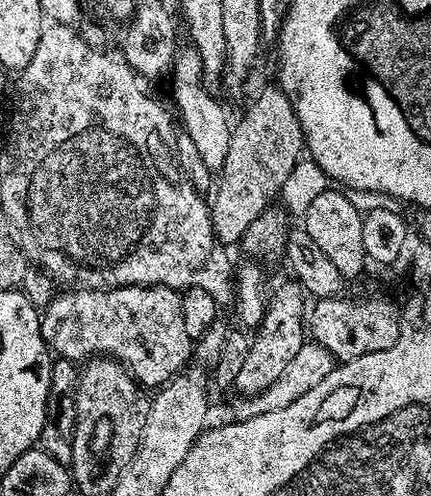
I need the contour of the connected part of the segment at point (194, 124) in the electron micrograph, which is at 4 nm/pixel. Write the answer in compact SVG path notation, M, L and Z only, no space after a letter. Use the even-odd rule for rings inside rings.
M193 49L180 50L176 54L169 72L171 79L171 95L175 98L175 107L179 110L179 119L183 122L182 130L193 141L197 153L201 153L201 161L212 173L221 171L228 156L232 124L227 124L227 111L210 95L208 84L203 78L203 62Z

